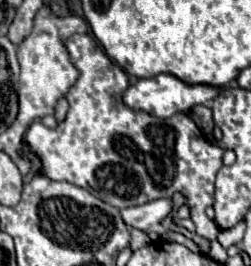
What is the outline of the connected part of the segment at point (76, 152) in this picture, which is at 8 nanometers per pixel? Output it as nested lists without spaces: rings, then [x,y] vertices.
[[[72,34],[64,42],[70,62],[76,66],[78,80],[66,94],[70,102],[68,116],[56,130],[46,128],[44,124],[32,124],[26,134],[28,146],[42,160],[42,172],[52,180],[66,180],[80,188],[90,190],[96,198],[116,206],[138,206],[156,198],[170,198],[174,192],[182,192],[186,206],[190,208],[190,218],[196,224],[196,234],[206,240],[216,240],[218,226],[204,214],[206,206],[212,206],[214,198],[214,176],[222,166],[222,148],[214,142],[208,142],[200,128],[192,122],[188,114],[174,114],[170,118],[156,118],[146,112],[130,110],[122,104],[122,92],[128,88],[128,76],[122,68],[112,62],[100,48],[94,36],[90,34]]]

